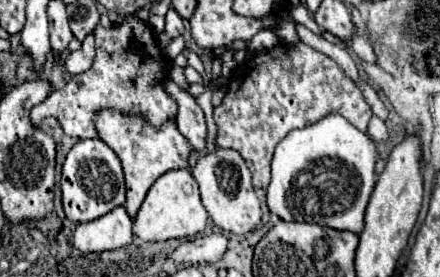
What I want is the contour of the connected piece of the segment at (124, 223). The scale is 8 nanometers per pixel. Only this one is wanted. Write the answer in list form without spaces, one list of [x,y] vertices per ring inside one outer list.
[[[116,207],[100,219],[80,223],[74,231],[72,243],[82,253],[102,253],[126,247],[132,243],[132,219],[124,207]]]

